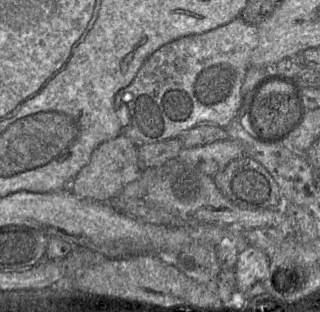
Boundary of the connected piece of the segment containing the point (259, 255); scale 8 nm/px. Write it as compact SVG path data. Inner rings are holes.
M251 245L242 249L234 267L237 291L246 295L254 284L267 278L269 267L270 259L264 251Z

